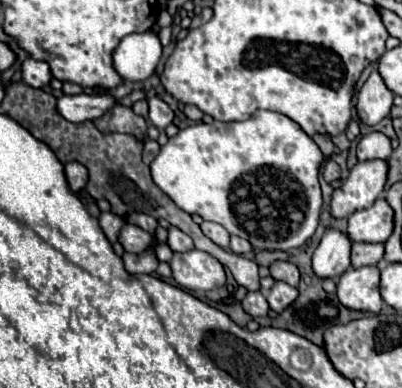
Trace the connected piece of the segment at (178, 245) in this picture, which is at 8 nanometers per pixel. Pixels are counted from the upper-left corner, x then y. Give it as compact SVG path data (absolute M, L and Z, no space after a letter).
M169 227L169 237L167 243L173 251L191 251L193 249L193 241L189 235L185 235L181 229L177 227Z

